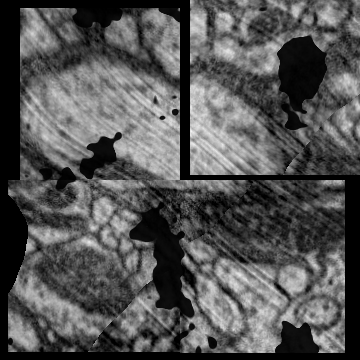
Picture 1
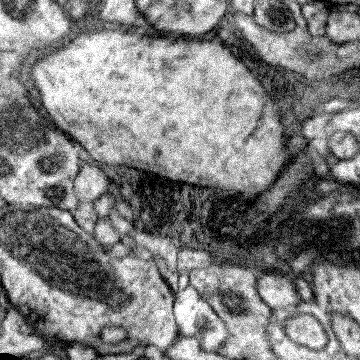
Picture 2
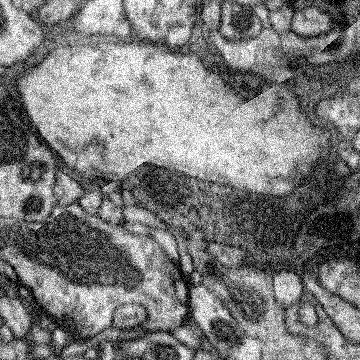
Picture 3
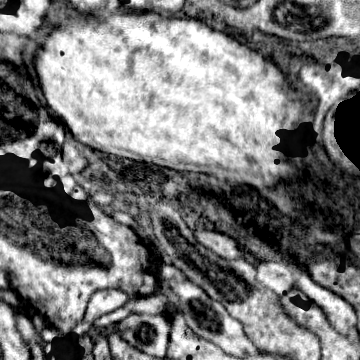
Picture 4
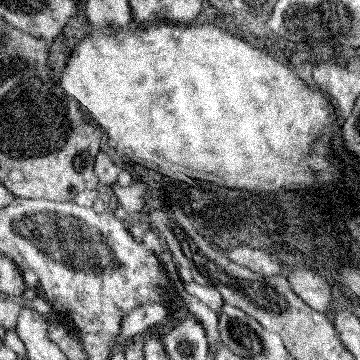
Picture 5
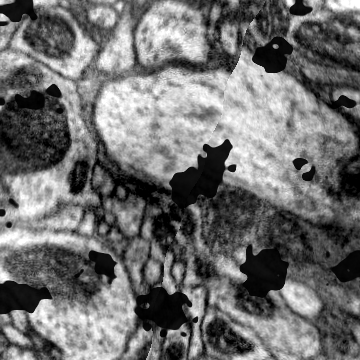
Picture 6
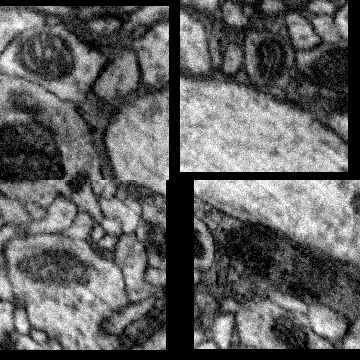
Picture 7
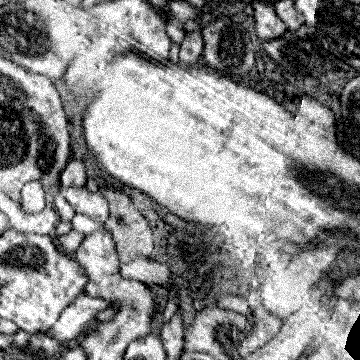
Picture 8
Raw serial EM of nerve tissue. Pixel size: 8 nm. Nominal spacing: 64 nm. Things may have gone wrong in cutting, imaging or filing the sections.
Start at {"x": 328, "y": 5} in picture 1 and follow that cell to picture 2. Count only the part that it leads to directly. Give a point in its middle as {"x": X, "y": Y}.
{"x": 343, "y": 27}

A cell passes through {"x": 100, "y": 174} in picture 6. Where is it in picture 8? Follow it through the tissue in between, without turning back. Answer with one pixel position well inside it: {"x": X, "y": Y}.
{"x": 74, "y": 176}

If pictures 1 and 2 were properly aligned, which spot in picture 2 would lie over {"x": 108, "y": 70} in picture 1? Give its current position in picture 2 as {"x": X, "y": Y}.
{"x": 102, "y": 34}

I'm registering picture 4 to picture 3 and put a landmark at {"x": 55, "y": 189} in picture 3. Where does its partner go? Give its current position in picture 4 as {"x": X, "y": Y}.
{"x": 61, "y": 162}

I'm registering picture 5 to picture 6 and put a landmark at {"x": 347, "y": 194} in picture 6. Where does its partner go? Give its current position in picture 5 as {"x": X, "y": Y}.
{"x": 329, "y": 169}

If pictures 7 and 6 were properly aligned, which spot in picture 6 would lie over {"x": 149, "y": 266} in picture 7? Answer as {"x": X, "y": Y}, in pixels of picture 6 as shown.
{"x": 153, "y": 262}

